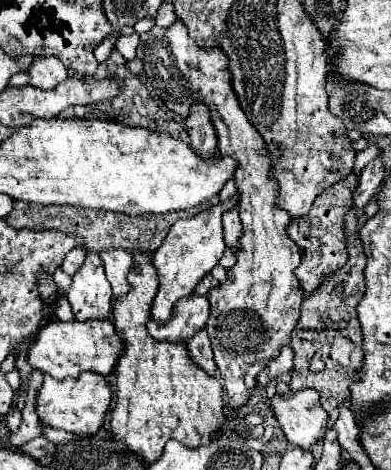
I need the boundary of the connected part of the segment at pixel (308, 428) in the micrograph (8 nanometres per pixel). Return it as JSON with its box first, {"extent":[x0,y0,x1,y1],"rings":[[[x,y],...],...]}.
{"extent":[270,390,328,450],"rings":[[[300,390],[276,394],[270,402],[272,416],[292,446],[310,450],[322,430],[326,430],[328,414],[320,404],[316,390]]]}

